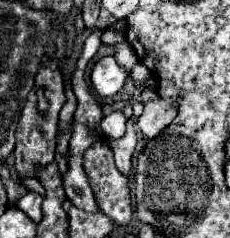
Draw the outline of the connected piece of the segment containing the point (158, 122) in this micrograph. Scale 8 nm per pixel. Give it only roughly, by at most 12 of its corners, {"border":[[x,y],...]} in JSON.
{"border":[[172,100],[144,102],[138,128],[158,136],[176,118]]}

